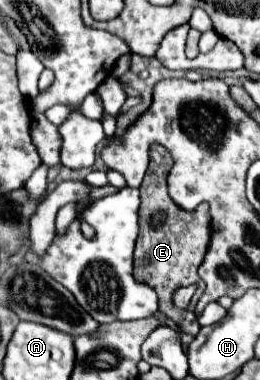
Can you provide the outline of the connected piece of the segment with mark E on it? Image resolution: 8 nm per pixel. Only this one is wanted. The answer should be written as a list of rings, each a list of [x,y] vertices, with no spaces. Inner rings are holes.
[[[155,144],[149,150],[149,170],[141,184],[141,208],[139,208],[139,238],[133,252],[133,274],[137,282],[151,286],[159,297],[159,314],[167,316],[177,324],[177,328],[185,334],[195,336],[199,332],[199,322],[193,314],[197,300],[205,290],[205,282],[199,278],[197,268],[203,262],[203,254],[207,252],[207,242],[211,236],[211,218],[209,206],[199,204],[195,210],[185,212],[167,194],[167,174],[173,166],[171,154]],[[197,284],[197,292],[191,298],[189,310],[179,310],[171,304],[171,294],[175,288]]]

